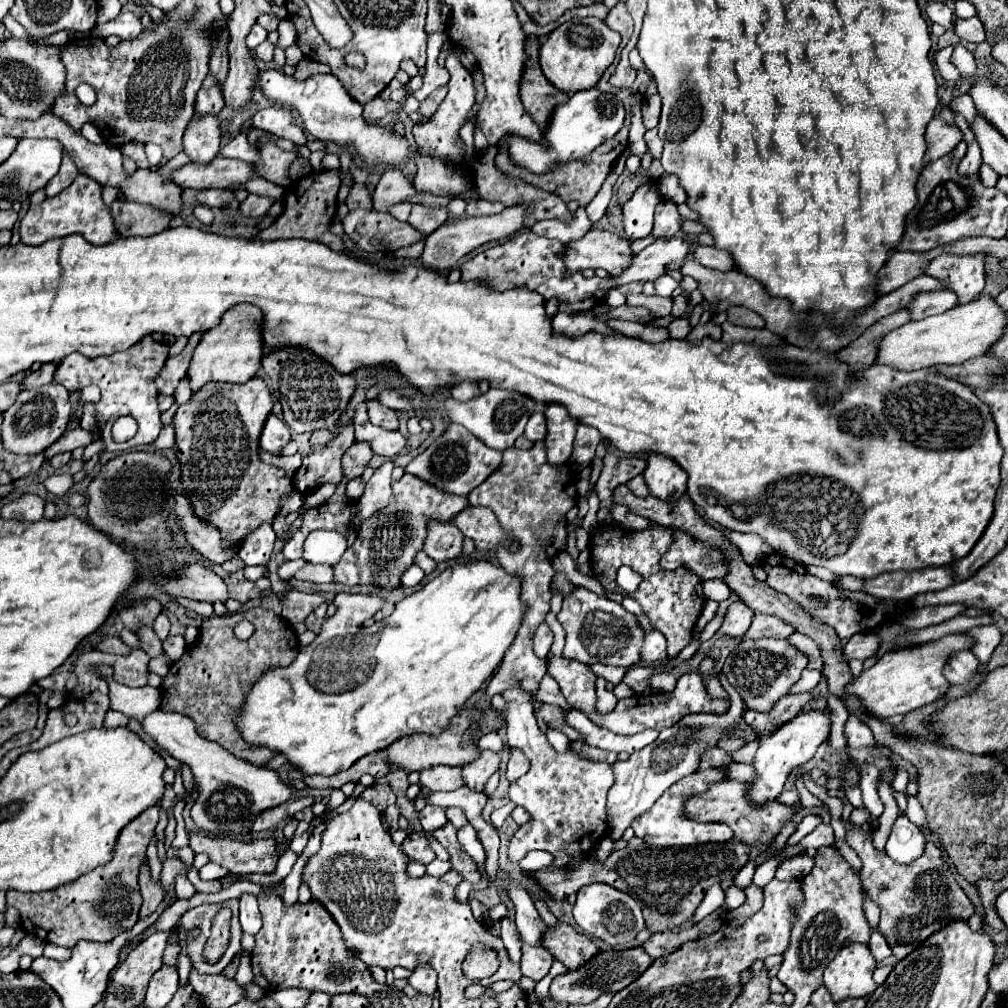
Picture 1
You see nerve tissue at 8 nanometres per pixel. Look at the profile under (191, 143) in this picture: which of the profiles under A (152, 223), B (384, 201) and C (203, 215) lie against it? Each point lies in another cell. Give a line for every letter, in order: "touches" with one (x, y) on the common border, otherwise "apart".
A: apart
B: apart
C: apart

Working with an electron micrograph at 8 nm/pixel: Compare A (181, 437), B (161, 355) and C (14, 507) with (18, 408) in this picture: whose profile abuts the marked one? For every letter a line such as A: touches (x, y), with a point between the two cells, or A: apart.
A: apart
B: touches (62, 386)
C: apart

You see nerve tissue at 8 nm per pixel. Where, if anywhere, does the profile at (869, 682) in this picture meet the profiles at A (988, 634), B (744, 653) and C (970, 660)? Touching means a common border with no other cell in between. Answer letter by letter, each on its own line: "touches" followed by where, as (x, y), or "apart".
A: touches (970, 638)
B: apart
C: touches (949, 659)

